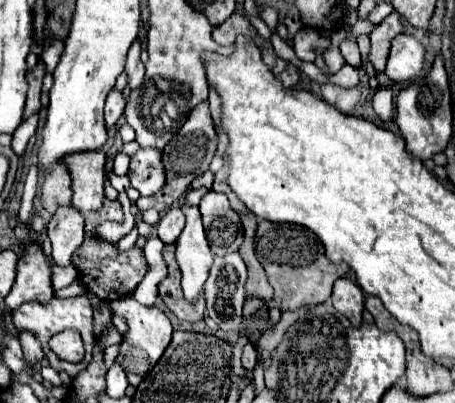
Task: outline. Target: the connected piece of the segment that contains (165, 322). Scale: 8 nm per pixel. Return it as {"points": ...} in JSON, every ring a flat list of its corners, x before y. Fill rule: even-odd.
{"points":[[127,296,127,298,120,298,119,300,113,301,112,309,114,314,121,315,127,320,127,332,125,332,125,336,121,340,117,362,125,370,125,374,129,378,129,384,131,386,137,386,143,380,143,376,163,356,165,348,171,342,173,326,171,326,171,322,169,322,169,318,167,318,167,314,163,310,159,310,157,306,143,306,133,296]]}

